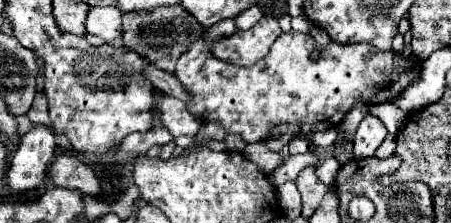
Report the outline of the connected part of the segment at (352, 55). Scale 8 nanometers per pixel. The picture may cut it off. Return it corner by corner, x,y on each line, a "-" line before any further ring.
281,33
279,39
271,45
269,53
251,67
237,67
233,63
221,61
213,55
211,45
219,43
221,39
199,39
183,53
177,61
175,75
181,85
189,93
187,109
195,119
201,123
217,123
225,129
227,135
239,135
245,143
267,143
271,137
279,135
309,135
317,131
327,131
337,127
343,121
345,113
351,109
355,99
363,99
371,105
393,101
413,79
417,79
421,65
411,57
401,57
393,51
373,51
361,43
345,45
331,43
319,59
311,59
313,51
313,37
309,33

